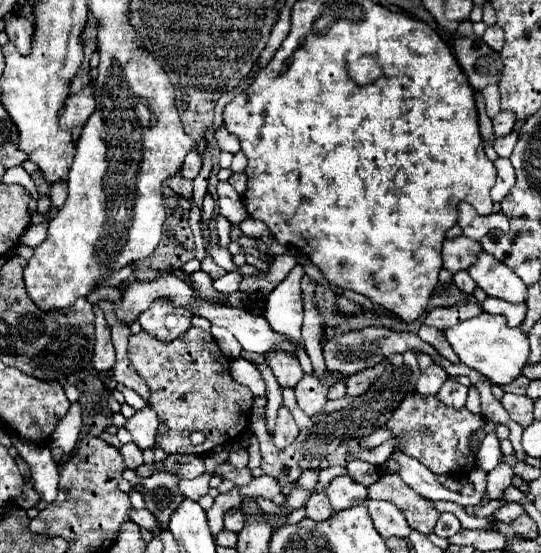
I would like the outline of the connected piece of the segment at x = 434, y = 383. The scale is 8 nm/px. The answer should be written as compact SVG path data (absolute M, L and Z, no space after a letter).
M433 360L433 364L421 372L417 386L415 386L415 394L423 396L423 398L435 396L447 378L449 378L449 374L445 372L445 368Z

